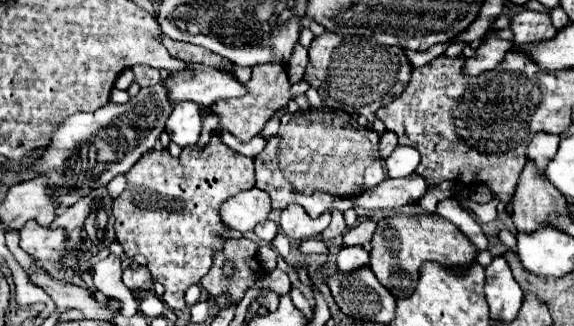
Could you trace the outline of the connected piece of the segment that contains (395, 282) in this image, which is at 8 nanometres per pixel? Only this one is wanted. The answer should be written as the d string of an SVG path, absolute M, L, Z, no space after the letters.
M436 213L382 217L370 243L370 269L394 297L412 295L422 261L438 261L446 267L466 267L476 257L476 249L472 243L468 243L468 239L464 239L462 231L456 225L440 219Z

